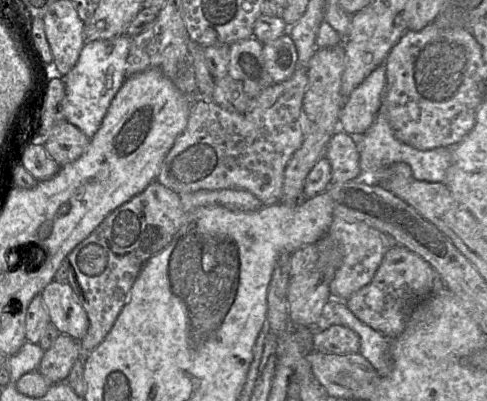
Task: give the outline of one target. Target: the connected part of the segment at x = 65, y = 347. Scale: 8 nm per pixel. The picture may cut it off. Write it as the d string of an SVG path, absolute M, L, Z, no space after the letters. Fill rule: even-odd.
M60 334L51 348L45 351L37 371L52 384L65 382L74 362L81 355L80 342Z

